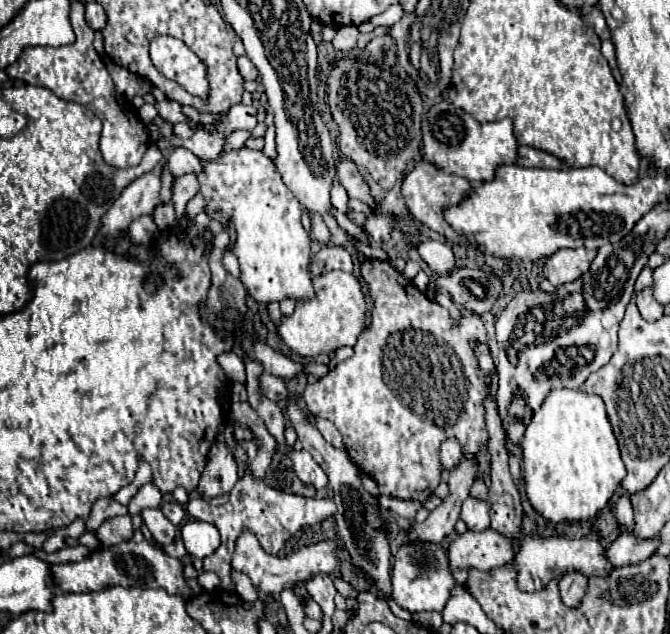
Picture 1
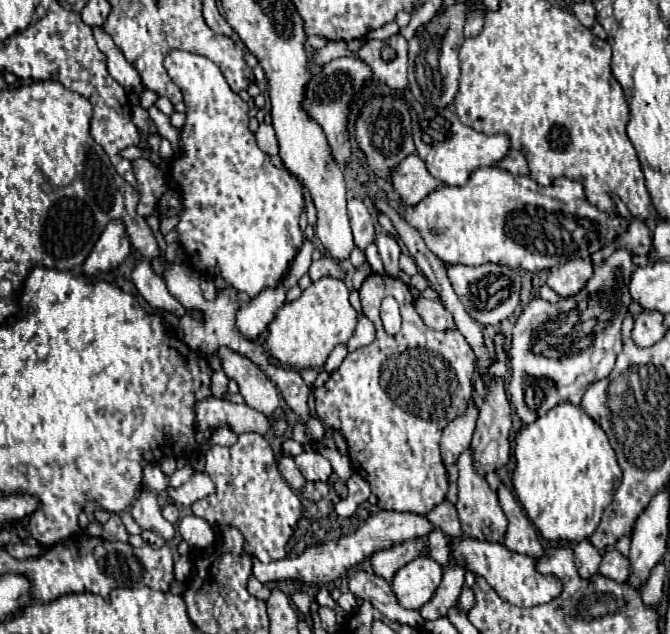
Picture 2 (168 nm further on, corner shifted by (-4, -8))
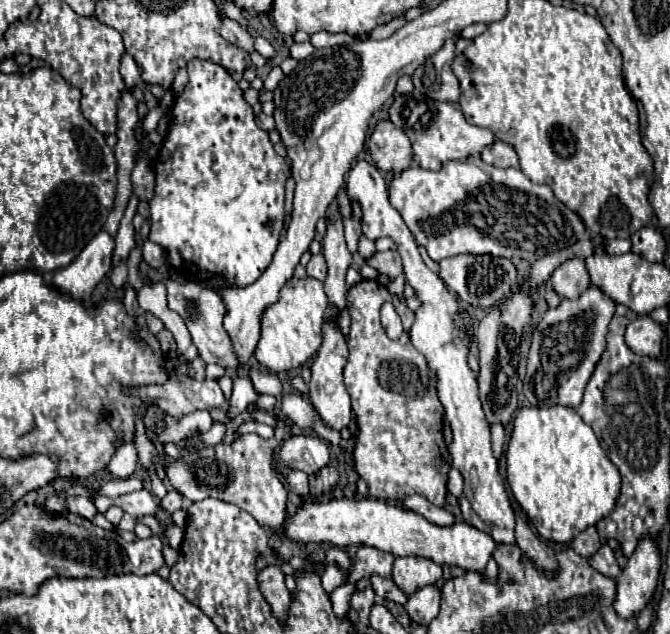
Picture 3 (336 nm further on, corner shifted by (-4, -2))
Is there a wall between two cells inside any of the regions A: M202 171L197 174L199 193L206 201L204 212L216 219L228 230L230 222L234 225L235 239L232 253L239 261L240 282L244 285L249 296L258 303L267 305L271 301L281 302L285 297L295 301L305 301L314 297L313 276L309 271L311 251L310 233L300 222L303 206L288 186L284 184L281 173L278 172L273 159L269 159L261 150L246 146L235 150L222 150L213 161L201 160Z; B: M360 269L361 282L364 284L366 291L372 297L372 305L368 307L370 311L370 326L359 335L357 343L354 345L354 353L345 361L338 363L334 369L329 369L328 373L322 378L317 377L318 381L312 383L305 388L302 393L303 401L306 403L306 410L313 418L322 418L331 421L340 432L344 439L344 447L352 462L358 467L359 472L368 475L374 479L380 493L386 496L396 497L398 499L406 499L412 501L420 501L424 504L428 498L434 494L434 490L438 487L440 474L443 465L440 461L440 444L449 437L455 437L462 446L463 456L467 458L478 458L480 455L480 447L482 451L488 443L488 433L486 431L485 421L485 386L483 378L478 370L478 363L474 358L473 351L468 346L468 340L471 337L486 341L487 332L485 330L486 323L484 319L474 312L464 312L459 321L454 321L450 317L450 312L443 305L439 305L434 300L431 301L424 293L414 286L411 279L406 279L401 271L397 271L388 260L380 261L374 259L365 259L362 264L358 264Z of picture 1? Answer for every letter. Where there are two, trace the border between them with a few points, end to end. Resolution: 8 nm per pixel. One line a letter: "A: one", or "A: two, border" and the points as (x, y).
A: one
B: one

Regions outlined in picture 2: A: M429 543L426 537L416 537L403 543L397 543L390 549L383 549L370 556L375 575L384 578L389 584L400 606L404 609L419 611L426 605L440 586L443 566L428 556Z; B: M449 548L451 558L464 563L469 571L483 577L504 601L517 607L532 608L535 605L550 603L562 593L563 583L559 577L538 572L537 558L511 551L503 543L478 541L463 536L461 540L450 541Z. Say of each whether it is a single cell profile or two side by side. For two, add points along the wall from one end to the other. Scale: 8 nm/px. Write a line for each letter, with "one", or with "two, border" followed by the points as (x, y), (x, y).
A: two, border (427, 556), (418, 556), (404, 564), (393, 575), (391, 583)
B: one

